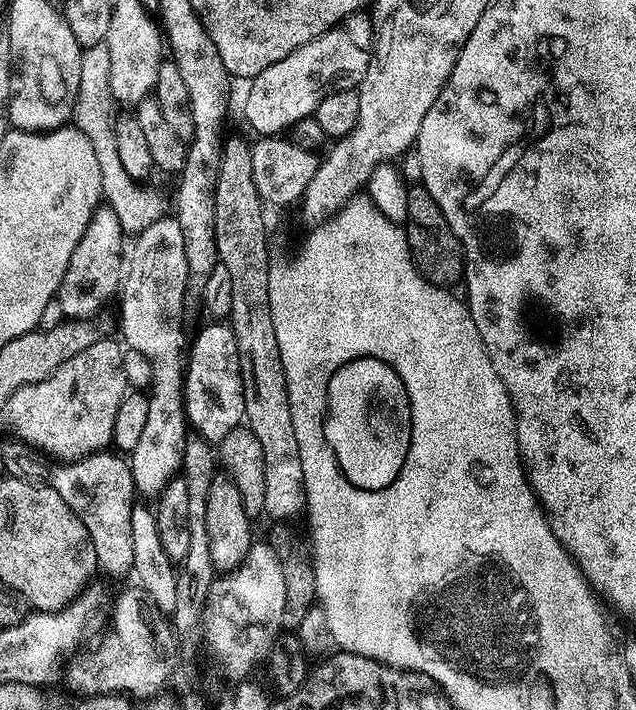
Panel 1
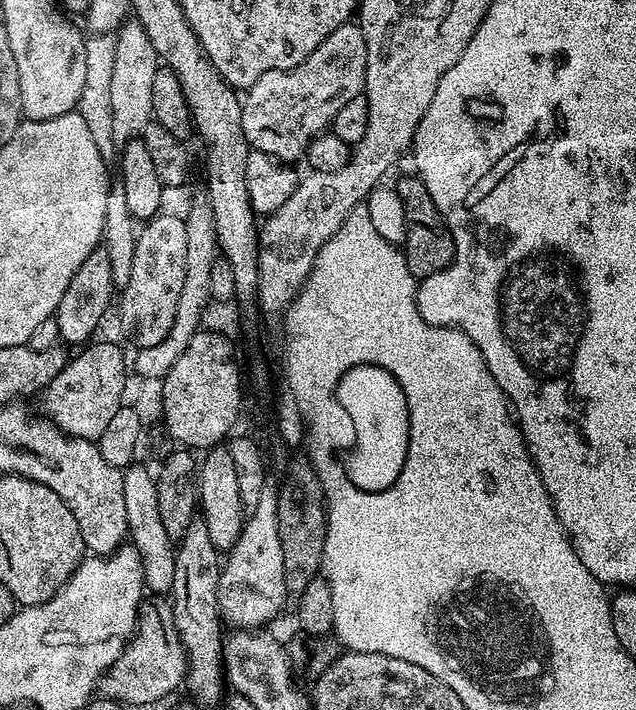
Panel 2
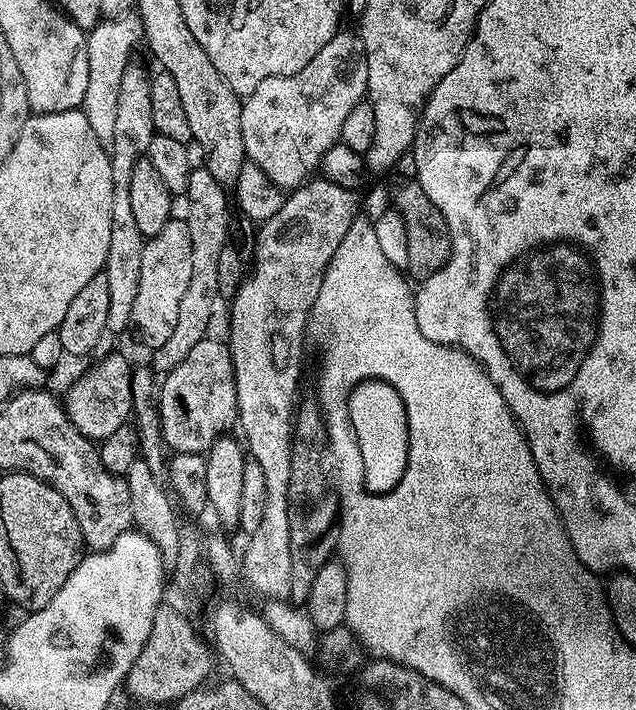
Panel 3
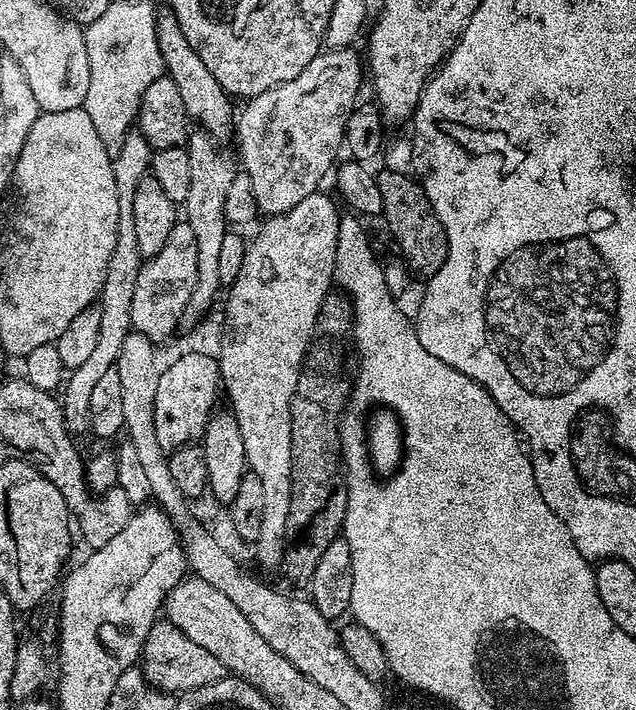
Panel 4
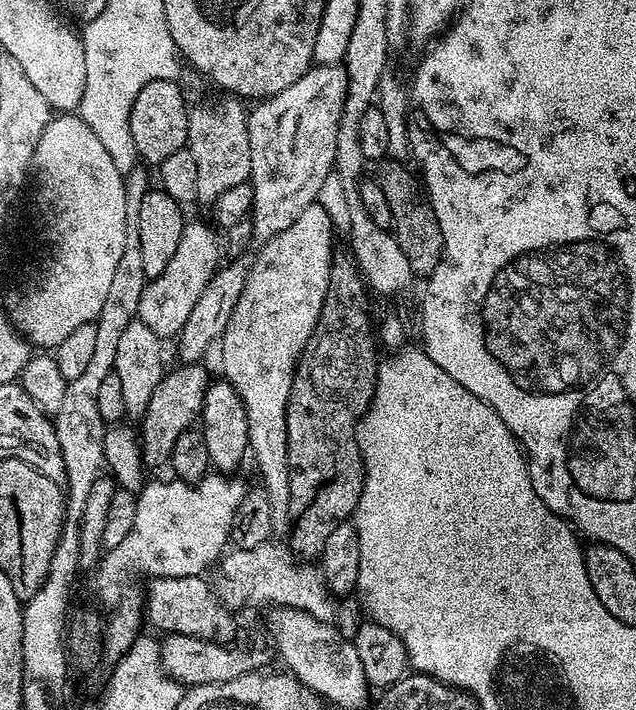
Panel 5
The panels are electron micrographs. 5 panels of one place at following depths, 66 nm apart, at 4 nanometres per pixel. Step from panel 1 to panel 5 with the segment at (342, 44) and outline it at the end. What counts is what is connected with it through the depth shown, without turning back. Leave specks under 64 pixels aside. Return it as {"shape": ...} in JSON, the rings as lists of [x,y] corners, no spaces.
{"shape":[[[343,63],[316,64],[294,86],[267,97],[248,113],[252,238],[257,245],[282,234],[306,206],[317,203],[326,178],[333,175],[338,126],[348,93]]]}

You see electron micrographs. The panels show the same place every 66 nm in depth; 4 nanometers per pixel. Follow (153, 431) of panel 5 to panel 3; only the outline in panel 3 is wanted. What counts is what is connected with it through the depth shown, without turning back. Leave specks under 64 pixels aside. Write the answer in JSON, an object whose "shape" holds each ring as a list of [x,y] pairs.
{"shape":[[[205,338],[182,359],[178,365],[166,373],[158,388],[158,409],[160,414],[161,434],[164,443],[173,453],[198,452],[207,453],[220,435],[227,433],[236,420],[236,383],[232,366],[232,352],[223,339]]]}

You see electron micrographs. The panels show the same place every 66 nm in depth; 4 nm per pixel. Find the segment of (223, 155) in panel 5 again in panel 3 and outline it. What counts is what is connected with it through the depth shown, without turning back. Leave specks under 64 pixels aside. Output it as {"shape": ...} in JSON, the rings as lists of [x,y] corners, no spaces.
{"shape":[[[203,166],[193,167],[190,174],[190,186],[186,193],[186,201],[188,200],[188,213],[186,219],[188,229],[190,230],[190,281],[186,286],[185,293],[182,294],[181,303],[178,305],[177,321],[174,322],[174,330],[170,338],[164,344],[157,345],[154,349],[154,356],[150,362],[151,369],[158,374],[166,374],[182,362],[187,354],[197,345],[198,341],[207,337],[206,332],[210,320],[214,314],[216,300],[219,301],[220,295],[218,288],[218,261],[222,250],[228,246],[228,204],[230,208],[230,198],[224,194],[226,192],[225,185],[215,180],[208,169]]]}

